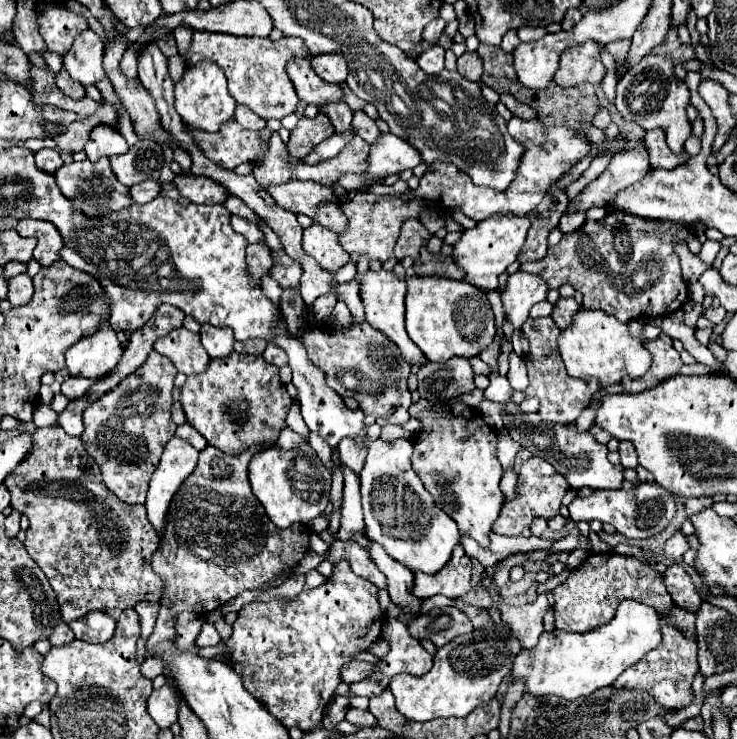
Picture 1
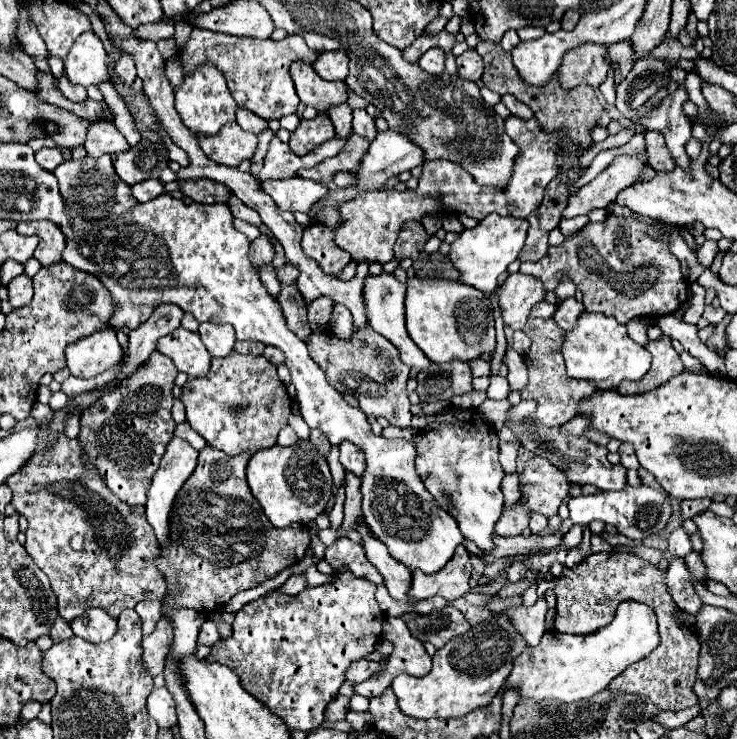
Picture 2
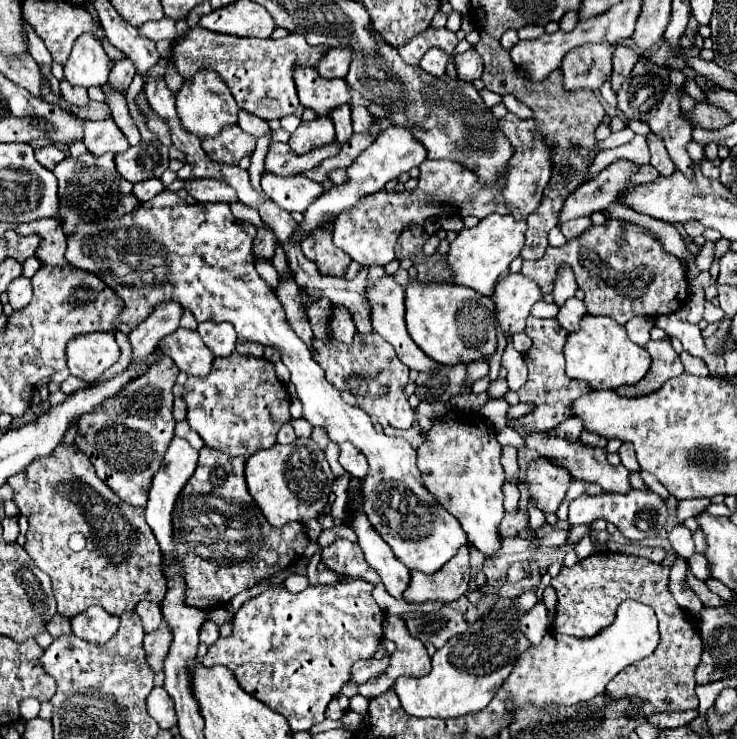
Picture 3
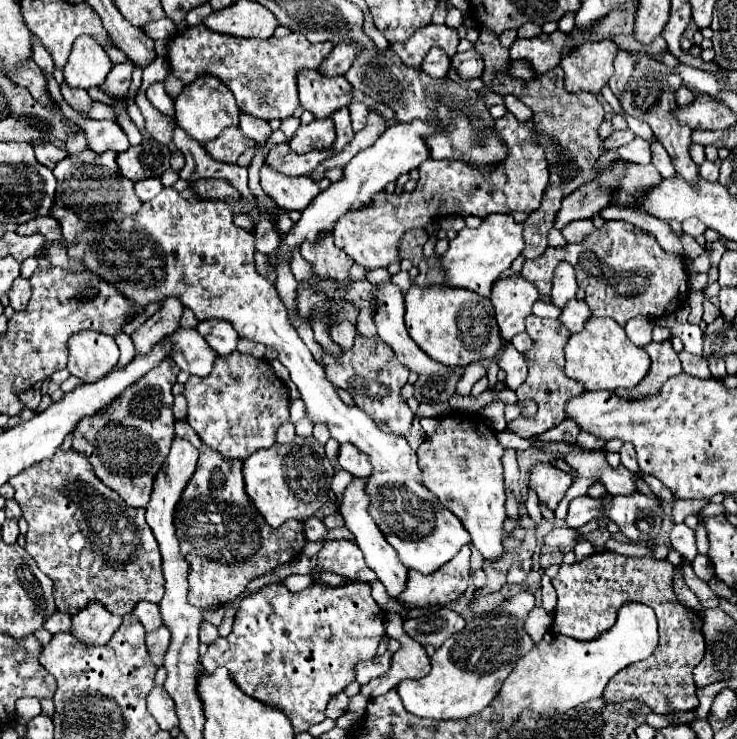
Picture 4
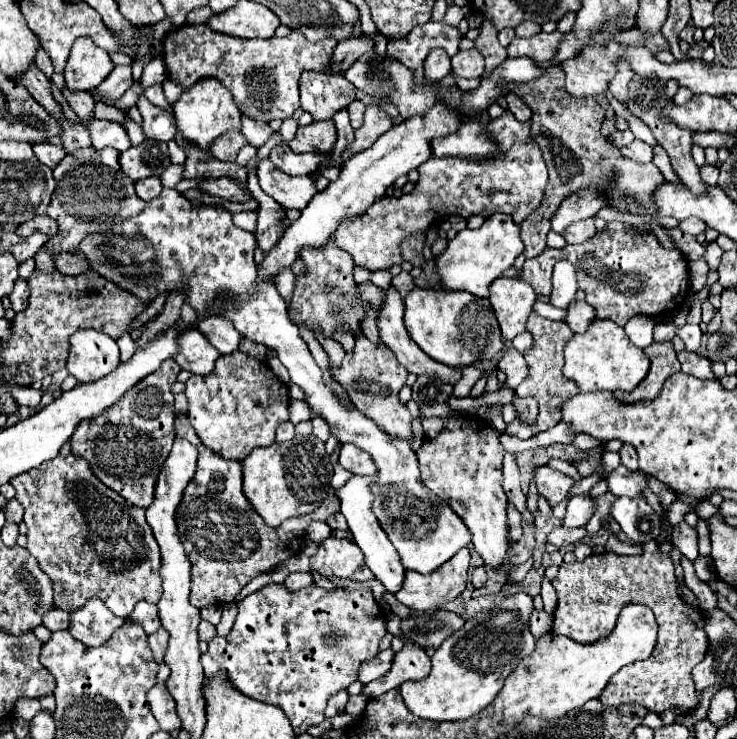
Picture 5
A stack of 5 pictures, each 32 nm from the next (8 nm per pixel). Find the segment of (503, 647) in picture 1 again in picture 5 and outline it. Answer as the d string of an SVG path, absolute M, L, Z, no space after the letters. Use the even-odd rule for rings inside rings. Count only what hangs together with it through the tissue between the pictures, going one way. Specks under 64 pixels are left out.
M518 592L514 596L504 598L498 608L494 608L490 612L480 612L474 618L466 620L464 628L454 632L450 638L446 638L444 644L436 650L436 654L432 656L432 672L426 678L422 678L418 682L410 680L410 682L400 684L398 690L402 694L406 708L418 718L436 720L436 722L466 720L466 718L478 714L482 708L486 708L496 698L504 680L516 668L520 658L528 656L534 650L534 638L528 632L528 618L530 618L532 610L534 610L532 596L526 592Z

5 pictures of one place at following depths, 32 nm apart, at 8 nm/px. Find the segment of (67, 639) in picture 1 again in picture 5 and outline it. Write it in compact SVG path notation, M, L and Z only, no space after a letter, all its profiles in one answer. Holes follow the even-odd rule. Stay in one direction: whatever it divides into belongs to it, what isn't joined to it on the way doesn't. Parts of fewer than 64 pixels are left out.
M60 608L48 610L48 612L44 614L44 626L46 626L50 632L68 630L68 616L70 616L70 612L60 610Z

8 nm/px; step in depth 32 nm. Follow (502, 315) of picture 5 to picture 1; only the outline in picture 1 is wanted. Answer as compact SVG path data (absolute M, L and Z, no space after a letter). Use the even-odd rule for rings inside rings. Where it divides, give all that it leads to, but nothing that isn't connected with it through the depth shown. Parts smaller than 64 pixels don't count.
M518 270L508 278L506 290L502 292L502 304L506 316L510 318L516 330L526 322L528 310L534 304L544 302L546 296L548 296L548 284L546 280L542 280L542 276Z

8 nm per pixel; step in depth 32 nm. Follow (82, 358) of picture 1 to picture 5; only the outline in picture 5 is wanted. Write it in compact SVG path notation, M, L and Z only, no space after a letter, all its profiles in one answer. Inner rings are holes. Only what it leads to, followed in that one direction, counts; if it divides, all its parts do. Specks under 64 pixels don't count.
M76 332L70 340L68 372L80 382L96 382L120 364L116 340L104 332Z

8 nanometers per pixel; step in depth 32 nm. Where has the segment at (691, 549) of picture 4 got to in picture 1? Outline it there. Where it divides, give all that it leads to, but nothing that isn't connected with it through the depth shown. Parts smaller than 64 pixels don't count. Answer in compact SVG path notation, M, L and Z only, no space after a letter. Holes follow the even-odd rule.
M676 532L672 538L666 540L666 546L664 546L664 558L666 558L666 560L676 560L676 558L680 558L686 550L688 550L686 536L684 536L682 532Z

